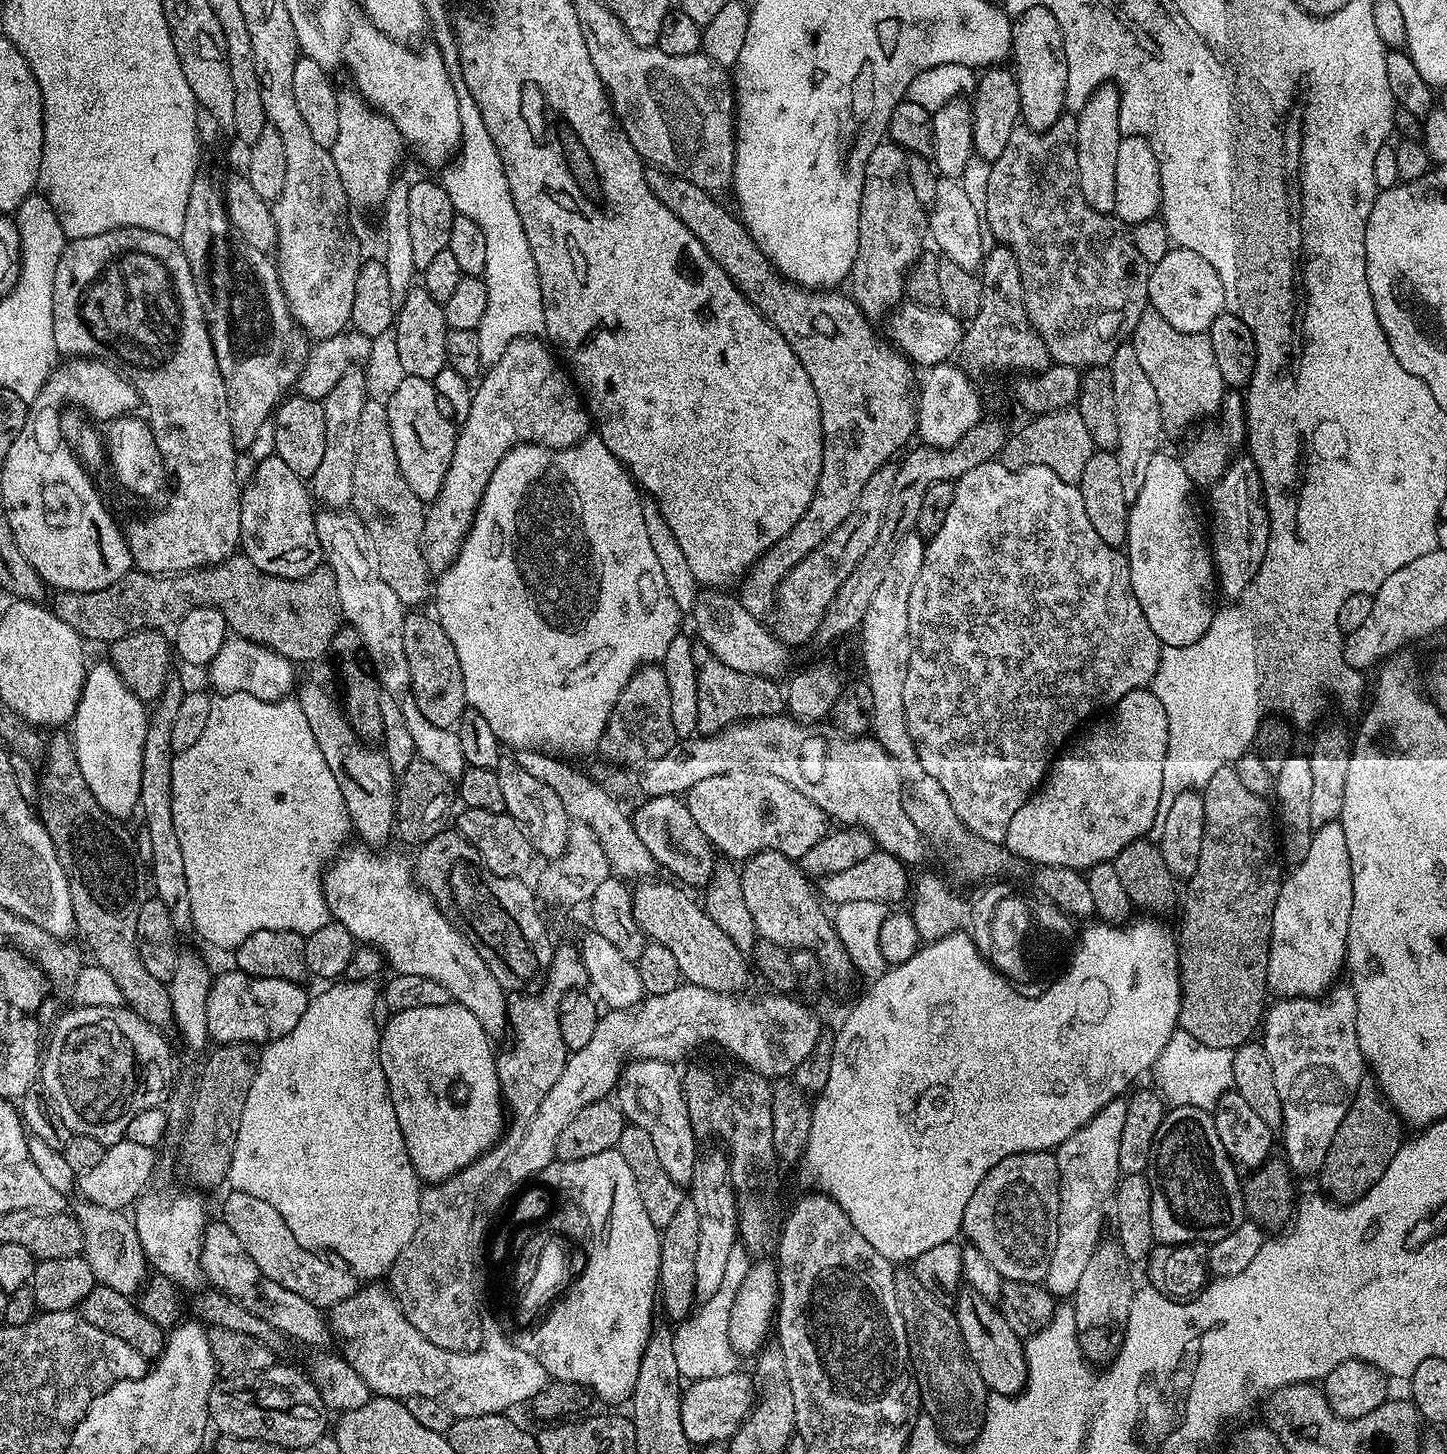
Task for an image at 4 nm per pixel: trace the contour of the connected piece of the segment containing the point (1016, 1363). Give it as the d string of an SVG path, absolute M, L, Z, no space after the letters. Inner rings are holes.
M964 1286L954 1297L954 1311L968 1356L974 1362L989 1393L998 1396L1019 1396L1028 1380L1024 1344L1021 1336L1010 1330L1010 1325L1006 1318L1002 1318L999 1307L993 1301L985 1300L982 1294Z

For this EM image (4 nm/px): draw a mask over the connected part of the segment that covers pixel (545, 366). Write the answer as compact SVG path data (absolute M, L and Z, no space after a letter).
M540 338L513 340L512 345L500 356L500 361L491 365L475 385L470 414L459 425L454 454L446 470L446 478L442 482L440 493L427 505L424 513L422 547L429 573L444 572L456 561L456 556L468 537L468 531L472 529L472 519L476 517L476 508L480 505L482 494L490 482L490 474L494 474L498 462L510 449L518 444L544 444L547 448L569 448L584 439L589 432L590 417L585 401L575 383L570 382L565 369L558 363L553 349Z

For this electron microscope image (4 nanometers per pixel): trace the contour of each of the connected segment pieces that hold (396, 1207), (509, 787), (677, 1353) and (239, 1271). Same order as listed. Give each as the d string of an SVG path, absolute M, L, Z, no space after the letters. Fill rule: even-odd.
M344 980L327 985L325 992L320 992L309 999L306 1014L298 1018L298 1026L290 1030L282 1038L263 1045L260 1054L258 1074L250 1082L250 1094L246 1094L246 1106L242 1106L242 1118L238 1122L238 1134L234 1142L234 1154L228 1167L227 1183L235 1191L250 1194L254 1198L262 1198L262 1202L270 1202L278 1214L282 1214L282 1222L290 1226L290 1234L298 1238L302 1246L313 1250L329 1248L341 1256L339 1259L355 1274L357 1281L376 1282L387 1273L388 1269L402 1254L406 1242L414 1238L414 1230L418 1226L418 1202L422 1181L417 1176L410 1162L410 1154L406 1154L406 1142L402 1138L402 1130L398 1126L398 1114L394 1114L394 1102L390 1098L390 1090L386 1082L386 1074L380 1061L381 1029L374 1024L374 1000L378 995L372 980Z
M501 757L495 772L498 774L498 782L501 786L505 813L514 818L515 824L526 836L533 851L548 857L546 858L548 860L560 856L568 845L568 834L572 825L560 797L550 786L547 786L546 782L538 781L524 770L515 757Z
M737 1241L729 1253L723 1279L712 1298L708 1298L687 1320L677 1323L672 1333L674 1359L678 1362L678 1370L685 1381L722 1377L737 1371L739 1355L729 1342L729 1322L738 1290L745 1281L746 1274L752 1265L751 1253L744 1244Z
M212 1222L204 1229L204 1241L200 1247L200 1271L211 1287L234 1298L239 1304L246 1306L250 1314L258 1314L262 1322L270 1322L270 1326L274 1326L293 1341L301 1340L304 1344L310 1344L311 1349L320 1350L330 1340L325 1313L306 1302L306 1298L294 1294L294 1290L286 1290L286 1286L278 1286L278 1282L266 1278L262 1270L258 1270L254 1258L246 1254L246 1246L238 1242L238 1234L234 1234L228 1224Z

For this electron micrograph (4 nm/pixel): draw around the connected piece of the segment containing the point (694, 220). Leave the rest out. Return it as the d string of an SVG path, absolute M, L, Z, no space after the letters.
M659 170L648 172L648 185L650 190L654 190L658 202L662 202L662 206L666 206L666 210L674 213L687 226L690 234L694 234L694 238L698 238L698 242L702 242L702 246L708 251L710 258L714 258L714 262L718 262L718 266L722 266L722 270L726 270L726 274L736 283L743 296L766 317L770 326L774 326L778 330L778 334L782 334L782 338L786 338L790 350L794 350L798 362L802 362L802 370L806 370L807 376L810 377L810 386L814 386L814 390L818 394L822 434L824 435L824 453L814 498L802 514L802 518L798 518L798 522L792 527L790 534L786 534L769 552L764 553L751 568L743 573L742 579L739 581L741 584L738 597L742 606L750 614L764 618L767 612L769 615L774 604L776 590L790 574L790 570L794 570L794 566L798 566L798 562L802 562L802 558L806 558L806 554L818 550L818 546L822 546L822 542L826 542L826 538L830 538L830 534L834 534L834 530L838 530L838 526L842 526L842 522L846 522L846 514L850 514L854 502L858 502L858 494L862 494L862 486L866 486L866 482L870 482L870 474L878 471L883 464L889 463L893 459L892 455L911 436L917 435L916 404L918 400L914 395L914 380L912 384L914 368L902 351L897 350L891 343L883 344L876 337L875 332L868 325L871 324L869 317L864 315L863 310L857 306L851 295L844 293L843 296L840 290L802 288L798 284L793 284L791 280L785 280L779 270L768 261L766 254L756 245L744 225L733 213L731 216L716 201L719 199L713 193L694 186L694 182L686 182L686 178L672 176L668 172Z

